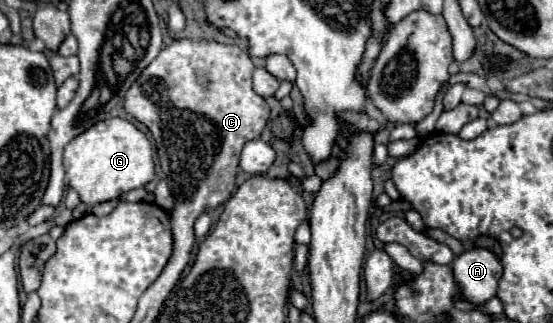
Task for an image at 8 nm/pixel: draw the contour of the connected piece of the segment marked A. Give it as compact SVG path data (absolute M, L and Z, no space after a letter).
M476 246L458 254L452 262L452 270L462 294L474 304L488 302L496 294L502 278L502 264L496 254Z

